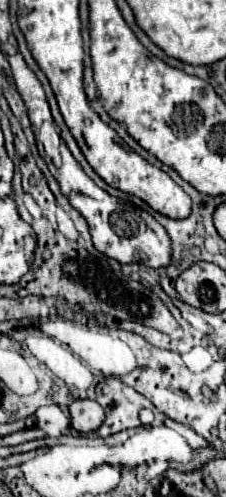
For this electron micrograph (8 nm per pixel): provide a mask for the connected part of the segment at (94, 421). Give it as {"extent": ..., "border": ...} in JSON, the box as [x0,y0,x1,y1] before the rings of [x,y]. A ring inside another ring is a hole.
{"extent":[69,399,105,433],"border":[[[77,399],[69,405],[71,427],[79,433],[89,433],[101,427],[105,413],[103,407],[93,399]]]}

